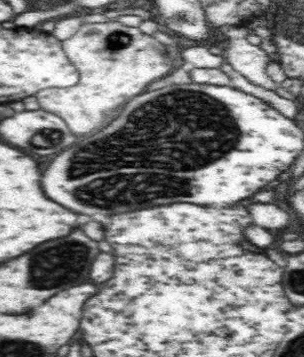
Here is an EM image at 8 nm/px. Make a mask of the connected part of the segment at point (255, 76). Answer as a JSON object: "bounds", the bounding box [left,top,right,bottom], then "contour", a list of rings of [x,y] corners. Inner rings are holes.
{"bounds":[220,27,279,91],"contour":[[[220,27],[220,35],[226,35],[228,45],[224,47],[224,59],[249,82],[266,90],[276,91],[279,88],[265,71],[270,62],[268,53],[255,44],[250,44],[244,37],[238,37],[236,27]]]}

